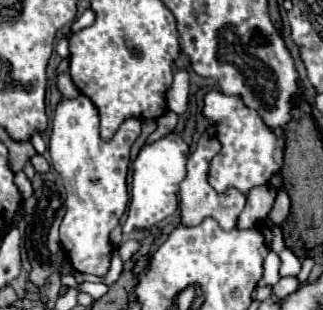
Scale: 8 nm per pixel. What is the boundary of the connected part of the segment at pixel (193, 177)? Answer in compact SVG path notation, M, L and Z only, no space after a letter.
M203 133L199 143L197 143L197 149L193 151L193 155L189 157L187 161L187 177L183 179L181 183L181 191L179 191L179 211L181 211L181 225L185 227L193 227L193 225L199 225L203 219L211 217L215 219L221 229L225 231L231 231L247 203L247 197L239 191L229 191L227 195L217 195L215 189L207 183L207 171L209 171L209 163L213 159L213 155L219 151L219 143L217 139L213 139L209 133Z

